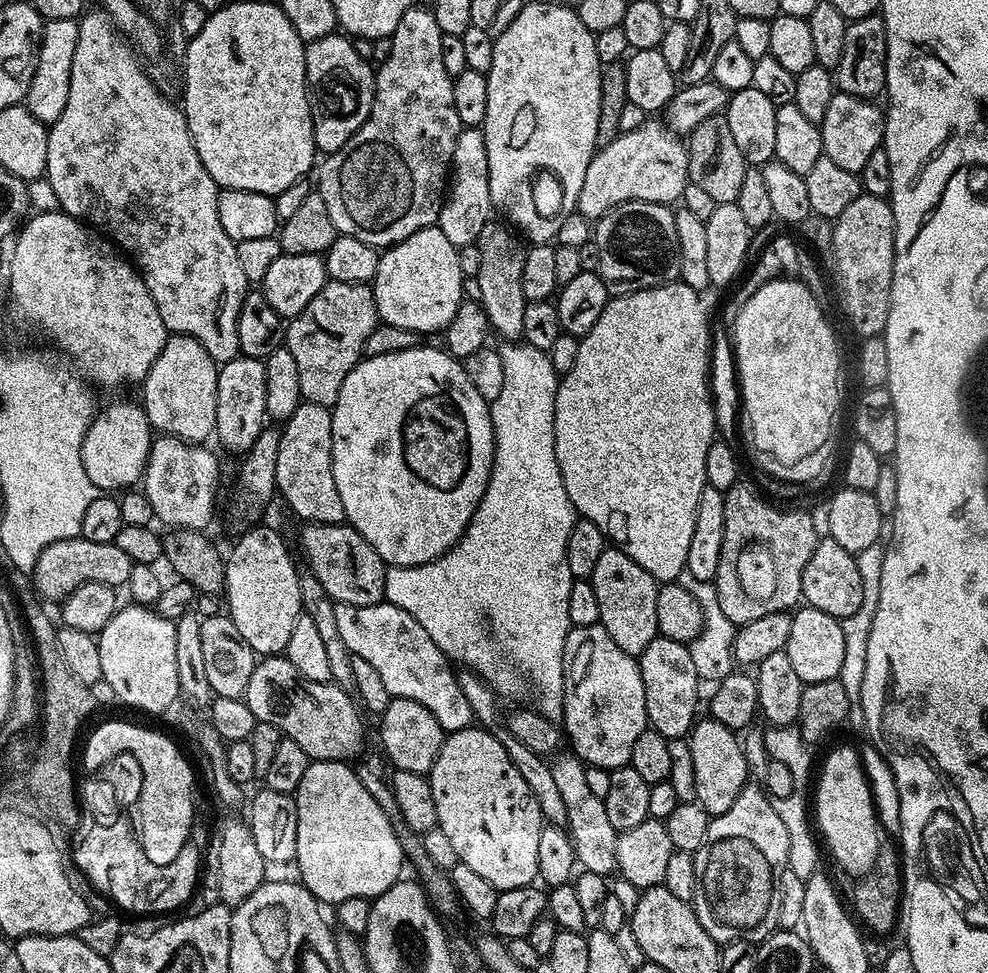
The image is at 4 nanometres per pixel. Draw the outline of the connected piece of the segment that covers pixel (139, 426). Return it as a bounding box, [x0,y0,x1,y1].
[82,403,152,494]

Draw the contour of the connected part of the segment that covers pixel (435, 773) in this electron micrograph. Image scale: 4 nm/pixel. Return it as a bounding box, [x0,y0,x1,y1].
[427,726,542,892]

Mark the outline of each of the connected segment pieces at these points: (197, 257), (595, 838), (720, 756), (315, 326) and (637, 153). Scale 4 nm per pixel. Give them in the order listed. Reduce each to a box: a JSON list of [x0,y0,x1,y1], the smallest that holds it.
[[44,11,250,366],[551,754,618,878],[687,718,749,817],[286,279,378,409],[576,118,690,221]]

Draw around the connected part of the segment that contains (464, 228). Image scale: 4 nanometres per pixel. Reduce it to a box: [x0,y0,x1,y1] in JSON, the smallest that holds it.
[437,127,494,247]

